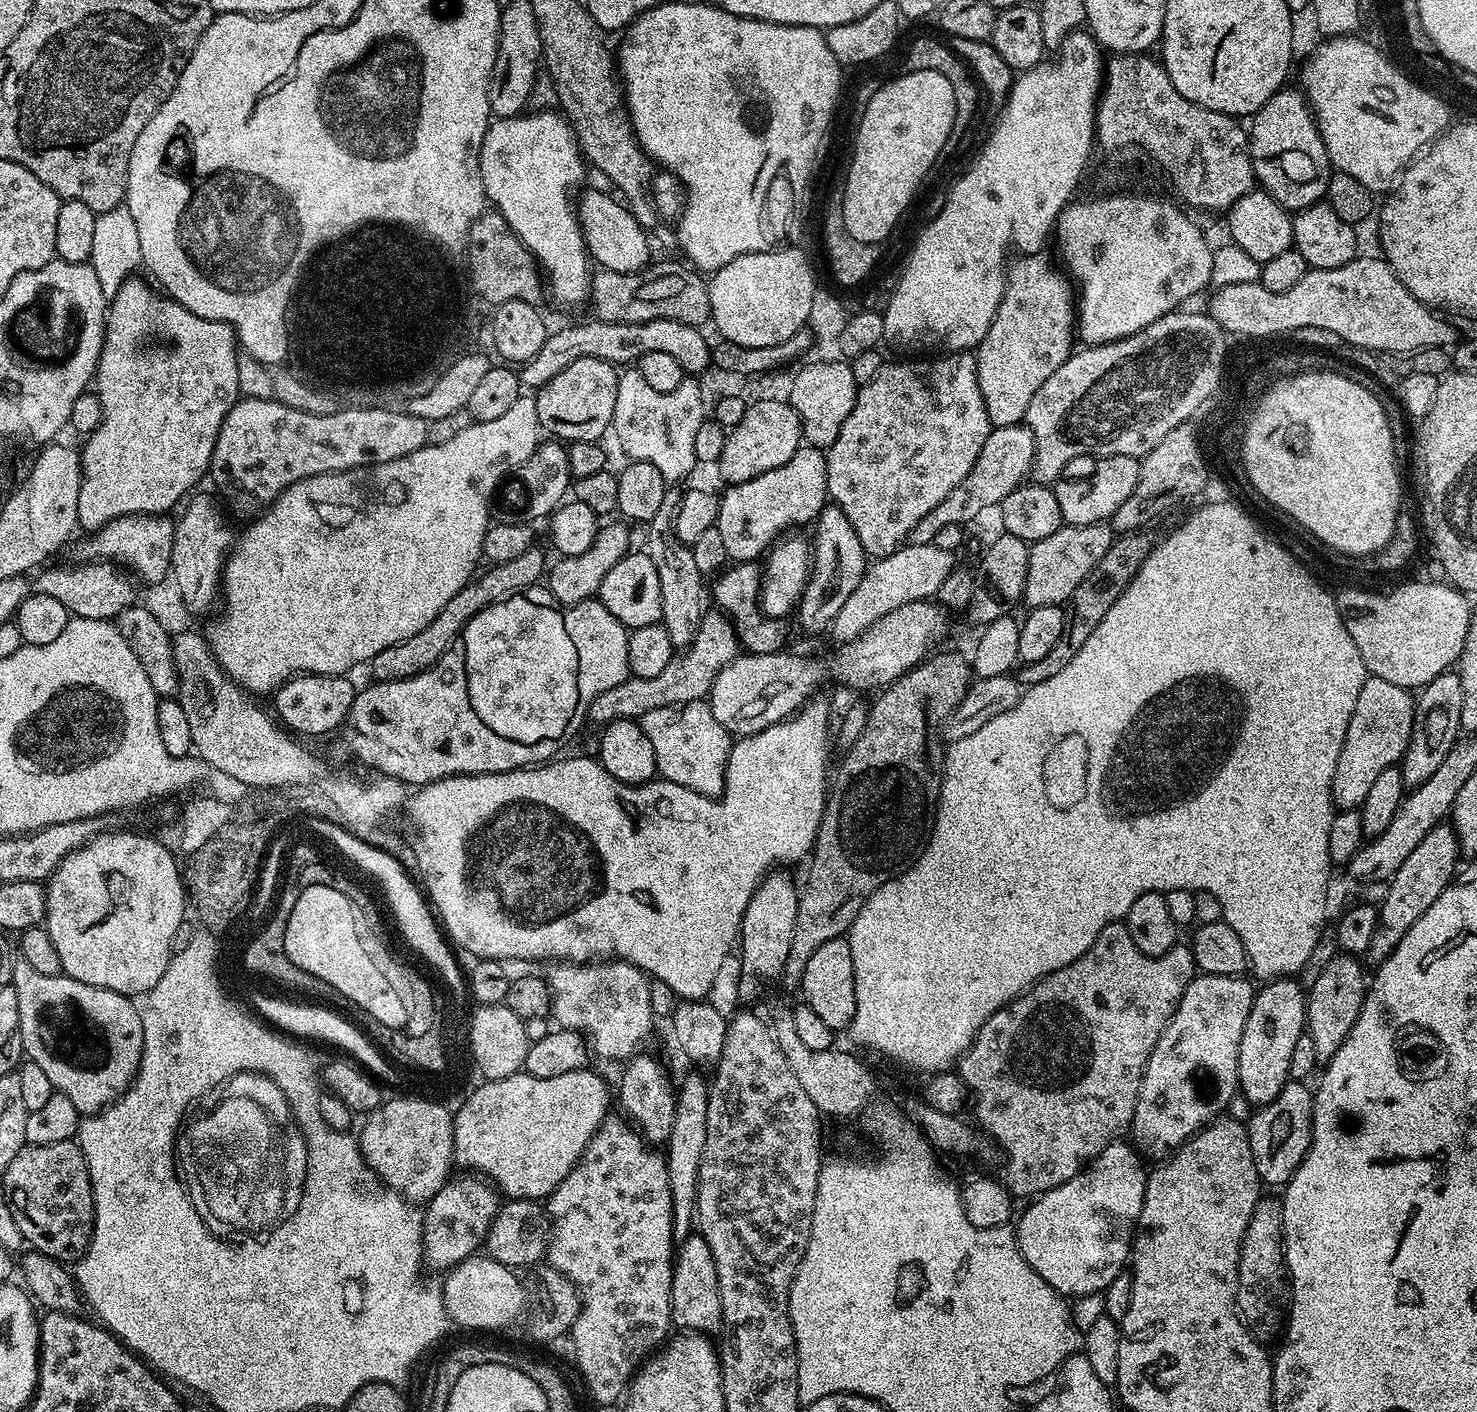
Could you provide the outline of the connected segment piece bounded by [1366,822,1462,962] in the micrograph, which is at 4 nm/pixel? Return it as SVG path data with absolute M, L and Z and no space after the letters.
M1451 823L1436 824L1434 830L1426 834L1426 838L1414 848L1413 853L1389 879L1386 898L1378 906L1380 921L1368 940L1367 959L1379 962L1396 949L1406 930L1410 930L1410 926L1418 922L1418 918L1422 918L1422 914L1426 914L1430 906L1434 906L1432 892L1442 894L1442 890L1446 890L1446 886L1452 883L1458 872L1456 859L1461 859L1461 856L1460 843L1456 841L1456 832Z

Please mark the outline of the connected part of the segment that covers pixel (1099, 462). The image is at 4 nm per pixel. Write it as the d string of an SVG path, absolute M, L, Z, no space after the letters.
M1101 456L1095 461L1089 476L1081 480L1067 480L1061 478L1051 485L1054 498L1058 498L1058 510L1062 510L1064 524L1074 526L1090 526L1111 521L1113 514L1134 494L1134 486L1138 486L1138 470L1140 460L1134 456Z

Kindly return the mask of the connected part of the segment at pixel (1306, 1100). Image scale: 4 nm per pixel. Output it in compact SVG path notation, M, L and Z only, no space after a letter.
M1289 1082L1269 1104L1259 1105L1256 1112L1246 1120L1250 1150L1254 1154L1254 1166L1265 1185L1287 1185L1292 1175L1303 1162L1312 1141L1312 1097L1311 1087L1304 1082Z

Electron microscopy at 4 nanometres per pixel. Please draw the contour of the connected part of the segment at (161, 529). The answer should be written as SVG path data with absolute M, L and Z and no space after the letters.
M168 514L114 518L114 522L106 522L106 526L87 537L83 559L88 562L111 560L131 570L141 581L154 584L170 569L175 528L173 517Z

